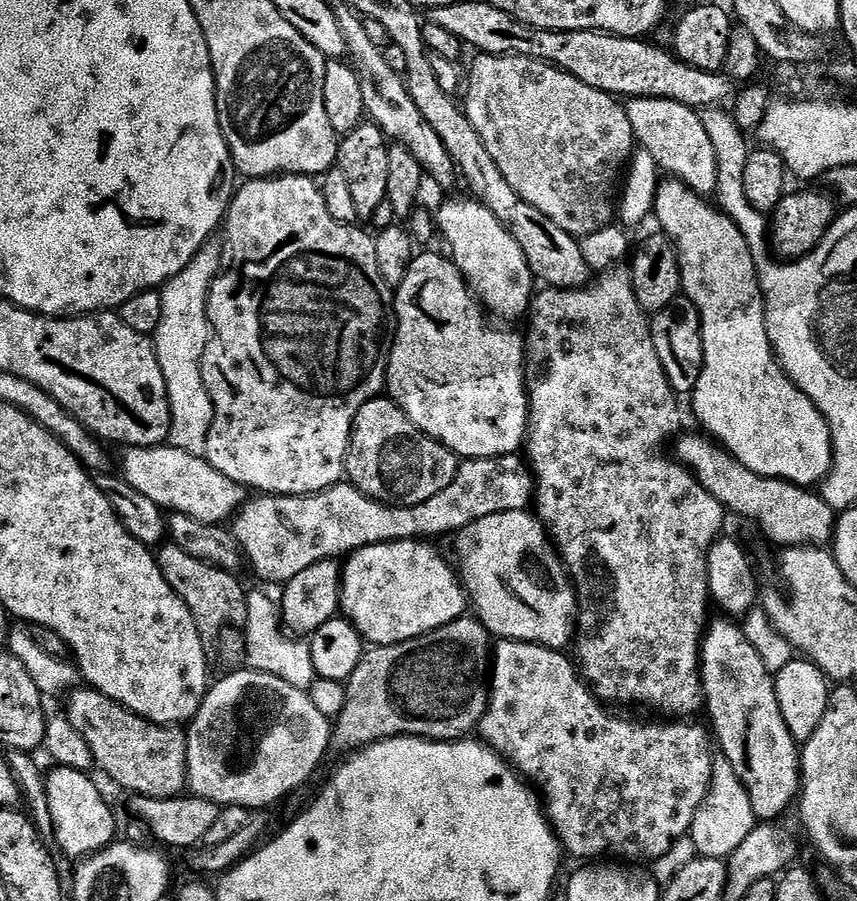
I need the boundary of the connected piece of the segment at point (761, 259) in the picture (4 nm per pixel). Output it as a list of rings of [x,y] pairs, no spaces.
[[[715,107],[700,112],[702,126],[706,126],[706,134],[710,134],[710,142],[714,142],[714,158],[718,158],[718,186],[714,196],[720,211],[734,222],[734,226],[738,226],[738,230],[742,230],[742,238],[746,238],[754,262],[769,264],[773,259],[770,255],[769,217],[750,204],[749,199],[746,198],[746,190],[743,189],[747,156],[750,151],[749,137],[736,127],[736,121],[729,113],[727,116],[720,111],[724,110]]]

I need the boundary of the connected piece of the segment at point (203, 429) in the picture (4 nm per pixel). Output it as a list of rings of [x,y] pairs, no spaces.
[[[216,242],[203,244],[189,264],[163,285],[162,322],[154,333],[154,343],[162,374],[166,378],[166,390],[170,402],[172,425],[168,431],[171,447],[186,450],[195,456],[203,456],[206,438],[214,418],[212,399],[202,382],[202,358],[208,349],[210,325],[208,322],[208,292],[222,271],[220,259],[226,252]]]

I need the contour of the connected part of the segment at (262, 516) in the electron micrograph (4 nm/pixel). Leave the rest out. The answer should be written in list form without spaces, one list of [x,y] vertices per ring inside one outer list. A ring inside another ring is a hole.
[[[519,455],[464,460],[456,471],[454,482],[450,482],[446,490],[434,494],[434,498],[426,498],[426,502],[418,506],[394,506],[371,500],[350,482],[341,482],[333,488],[309,496],[260,494],[255,498],[245,499],[240,505],[240,511],[230,521],[230,535],[240,547],[247,567],[249,564],[262,579],[283,586],[290,578],[294,578],[294,574],[302,574],[302,570],[314,566],[314,562],[344,558],[360,548],[375,544],[436,538],[432,536],[444,536],[447,532],[459,534],[466,526],[478,522],[478,518],[490,518],[490,514],[506,514],[510,510],[523,512],[533,503],[535,491],[536,481],[531,467]]]

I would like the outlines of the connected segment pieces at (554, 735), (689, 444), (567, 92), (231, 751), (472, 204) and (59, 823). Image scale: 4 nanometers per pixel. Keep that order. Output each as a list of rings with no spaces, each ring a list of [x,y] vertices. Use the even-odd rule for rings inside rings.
[[[500,640],[492,653],[490,699],[478,729],[479,739],[489,748],[493,748],[498,755],[503,756],[521,776],[535,785],[542,797],[552,830],[567,855],[569,852],[570,855],[577,856],[580,862],[600,862],[605,858],[615,858],[620,862],[644,862],[640,860],[654,862],[662,858],[662,854],[666,854],[666,850],[670,850],[670,846],[674,846],[676,840],[681,840],[683,836],[691,833],[694,818],[712,785],[712,771],[716,769],[718,756],[714,751],[713,733],[705,725],[704,729],[702,725],[692,724],[696,722],[689,722],[684,718],[672,718],[667,722],[660,722],[664,724],[639,724],[636,720],[623,720],[620,716],[611,716],[608,713],[611,711],[596,698],[593,689],[582,679],[577,665],[571,659],[568,661],[564,655],[563,651],[544,648],[541,644],[531,644],[521,640]]]
[[[681,435],[675,441],[675,459],[689,468],[696,475],[696,481],[718,498],[718,502],[723,504],[729,513],[737,512],[740,516],[745,516],[748,520],[756,520],[756,524],[779,546],[824,546],[833,539],[833,532],[836,528],[837,513],[828,505],[819,494],[807,488],[800,488],[797,484],[791,484],[785,480],[775,480],[769,476],[759,476],[754,474],[742,462],[738,462],[727,448],[719,443],[713,442],[707,435],[684,436]]]
[[[480,54],[475,58],[477,60],[472,64],[472,77],[468,80],[466,111],[474,130],[478,130],[478,138],[482,138],[482,146],[486,146],[486,150],[490,150],[490,158],[498,162],[498,170],[502,170],[502,178],[510,182],[510,186],[520,195],[521,200],[534,206],[534,210],[542,210],[542,214],[546,214],[550,222],[562,226],[566,234],[583,238],[613,223],[618,212],[618,181],[622,176],[622,169],[631,161],[634,151],[634,137],[627,107],[609,92],[594,90],[594,86],[586,86],[586,82],[578,82],[578,78],[574,78],[569,72],[555,68],[552,64],[545,64],[543,60],[531,60],[525,56],[490,56],[487,54]]]
[[[232,670],[213,683],[204,696],[198,714],[187,725],[188,782],[187,791],[223,807],[268,810],[271,804],[296,792],[316,772],[316,767],[330,752],[333,725],[329,717],[314,706],[311,695],[296,689],[270,673]]]
[[[467,199],[448,200],[440,208],[440,232],[452,247],[451,259],[489,313],[497,312],[508,320],[527,317],[534,299],[534,277],[522,246],[518,246],[507,226],[480,200]]]
[[[53,767],[46,776],[46,798],[50,802],[50,818],[54,841],[68,856],[87,858],[108,847],[117,839],[116,816],[104,801],[100,788],[91,780],[87,771]]]

